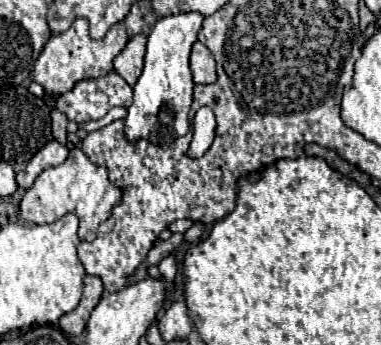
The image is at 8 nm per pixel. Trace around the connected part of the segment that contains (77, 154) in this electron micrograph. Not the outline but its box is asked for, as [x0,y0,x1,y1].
[19,148,123,240]

